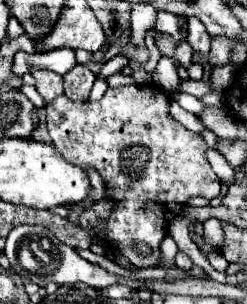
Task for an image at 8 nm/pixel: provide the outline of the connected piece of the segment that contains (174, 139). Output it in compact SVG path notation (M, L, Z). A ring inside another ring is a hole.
M124 85L118 89L108 89L100 101L72 101L66 95L56 97L46 105L46 123L54 147L62 157L74 165L90 165L102 175L106 187L116 191L114 211L106 221L108 239L120 245L120 253L136 267L154 267L160 263L160 241L166 237L166 217L180 215L190 197L200 195L210 199L220 197L220 179L212 171L206 159L206 141L202 135L188 131L170 115L170 97L156 85ZM136 243L146 243L150 255L138 257Z

